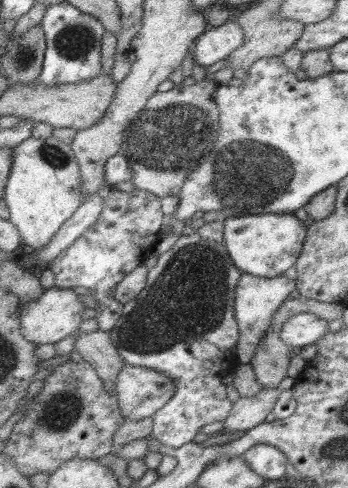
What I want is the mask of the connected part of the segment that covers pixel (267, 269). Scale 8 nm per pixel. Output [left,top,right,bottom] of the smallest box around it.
[223,212,306,278]

